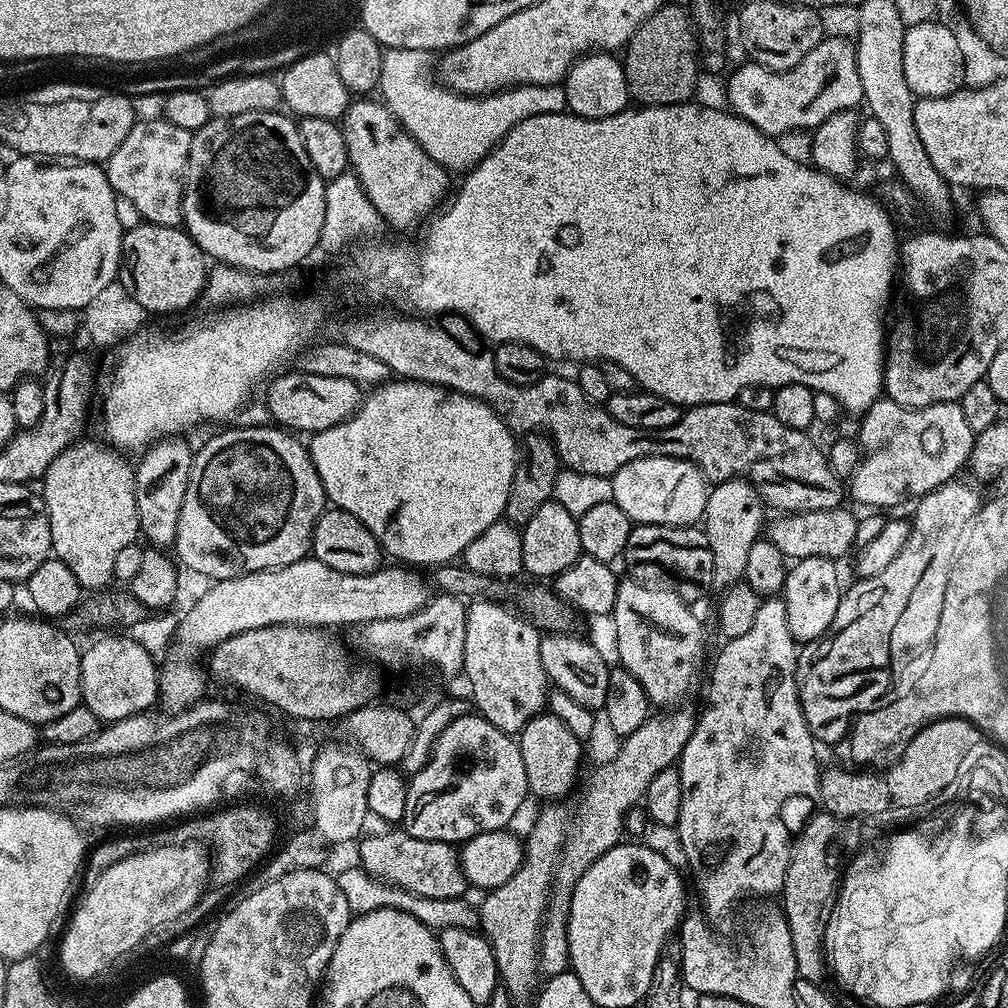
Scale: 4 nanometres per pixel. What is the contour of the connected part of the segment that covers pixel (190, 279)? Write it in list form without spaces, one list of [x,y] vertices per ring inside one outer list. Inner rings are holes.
[[[141,222],[120,237],[118,281],[144,308],[145,313],[180,312],[201,299],[209,265],[204,251],[193,242],[183,227]]]

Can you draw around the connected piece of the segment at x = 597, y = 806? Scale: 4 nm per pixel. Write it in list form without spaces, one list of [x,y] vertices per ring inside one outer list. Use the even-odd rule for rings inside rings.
[[[676,706],[671,710],[661,711],[664,712],[661,716],[649,715],[647,722],[638,726],[638,730],[634,730],[634,734],[623,737],[619,741],[620,749],[617,750],[616,757],[613,760],[606,761],[589,778],[588,789],[585,790],[584,797],[581,798],[576,812],[574,808],[574,819],[570,824],[570,834],[564,839],[564,845],[552,875],[552,889],[548,895],[548,908],[544,912],[544,922],[540,926],[540,971],[545,977],[569,971],[568,915],[570,914],[570,902],[574,894],[574,886],[578,886],[578,878],[582,878],[582,874],[586,874],[586,870],[590,870],[590,866],[594,866],[594,862],[598,862],[598,858],[602,858],[602,854],[606,854],[606,850],[610,850],[614,845],[621,843],[623,836],[620,835],[624,832],[624,819],[627,818],[628,811],[635,804],[637,807],[643,801],[654,774],[658,774],[664,768],[673,767],[679,761],[690,734],[695,730],[698,719],[697,713],[695,711],[692,713],[690,709],[684,707]]]

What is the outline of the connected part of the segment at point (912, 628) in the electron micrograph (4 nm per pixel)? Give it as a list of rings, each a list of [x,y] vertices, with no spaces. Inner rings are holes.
[[[953,478],[944,483],[940,488],[934,489],[932,492],[927,492],[925,496],[919,497],[915,501],[916,513],[910,516],[910,527],[908,530],[908,537],[906,542],[902,546],[902,550],[898,550],[898,554],[888,563],[886,570],[882,570],[882,574],[874,574],[873,576],[866,576],[857,579],[856,585],[852,589],[845,591],[841,595],[838,602],[838,614],[834,614],[834,622],[830,622],[830,626],[825,632],[820,635],[817,640],[807,641],[799,649],[796,657],[796,686],[800,690],[800,705],[804,711],[804,717],[808,723],[808,729],[812,732],[812,739],[824,744],[836,744],[845,739],[850,732],[850,721],[859,716],[862,712],[869,712],[875,708],[880,708],[880,694],[886,690],[886,684],[888,686],[894,686],[894,676],[890,676],[892,672],[888,670],[888,664],[892,662],[894,666],[894,660],[904,660],[904,658],[910,658],[914,656],[916,652],[920,652],[922,648],[929,648],[932,644],[932,639],[936,636],[938,630],[938,622],[940,621],[940,614],[942,612],[942,598],[946,592],[946,582],[948,581],[948,575],[950,574],[950,566],[952,560],[956,556],[956,549],[960,547],[962,543],[962,537],[965,535],[970,518],[974,518],[974,514],[980,509],[982,503],[982,495],[972,484],[967,484],[966,481],[960,480],[961,478]]]

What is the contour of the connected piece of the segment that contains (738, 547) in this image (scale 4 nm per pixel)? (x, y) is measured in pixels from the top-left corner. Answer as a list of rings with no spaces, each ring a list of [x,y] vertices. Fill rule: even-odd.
[[[721,480],[711,485],[702,530],[706,534],[710,554],[714,554],[713,585],[727,586],[743,581],[746,562],[750,558],[750,546],[754,546],[754,542],[761,539],[762,529],[766,524],[764,512],[766,513],[766,508],[760,495],[748,480]]]

